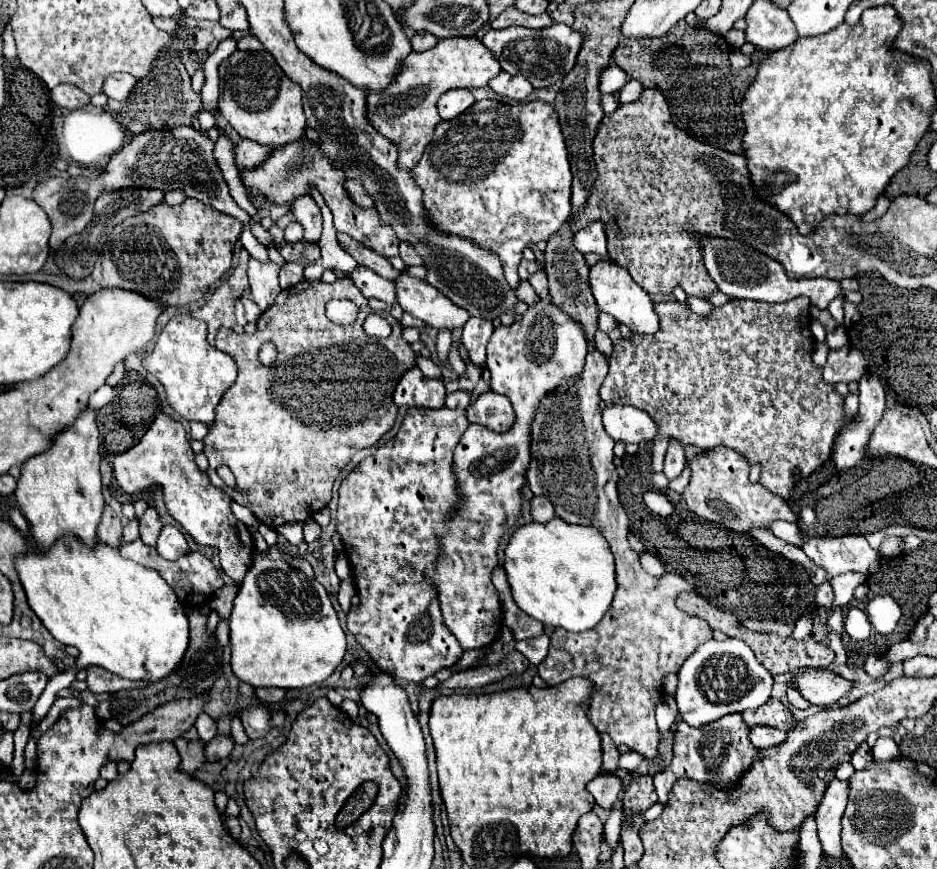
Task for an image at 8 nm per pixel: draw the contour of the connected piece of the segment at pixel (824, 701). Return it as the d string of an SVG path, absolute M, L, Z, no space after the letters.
M809 668L809 672L793 682L799 692L811 702L819 706L831 706L839 702L847 692L855 688L855 680L847 680L835 672Z

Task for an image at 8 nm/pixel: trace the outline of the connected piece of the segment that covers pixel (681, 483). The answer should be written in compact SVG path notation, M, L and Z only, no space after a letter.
M687 460L683 474L681 474L681 476L677 476L675 480L670 481L668 486L675 492L683 494L683 490L685 490L685 488L687 488L687 484L689 484L689 478L691 478L691 472L689 472L689 460Z

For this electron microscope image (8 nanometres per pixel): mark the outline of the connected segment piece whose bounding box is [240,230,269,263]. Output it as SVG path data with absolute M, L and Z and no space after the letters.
M244 230L246 232L241 233L240 241L243 244L244 248L249 252L249 254L262 263L269 261L267 249L263 244L256 240L250 230Z

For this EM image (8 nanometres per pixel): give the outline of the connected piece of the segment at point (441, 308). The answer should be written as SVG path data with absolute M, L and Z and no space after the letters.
M405 272L395 280L397 298L403 312L423 320L437 330L461 330L469 320L469 312L453 304L437 288L425 280L407 276Z

